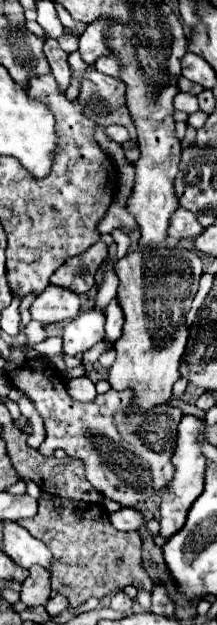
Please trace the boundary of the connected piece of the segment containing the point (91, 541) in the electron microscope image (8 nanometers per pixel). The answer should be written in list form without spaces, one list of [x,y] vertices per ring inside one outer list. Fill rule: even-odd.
[[[40,498],[38,512],[32,518],[16,522],[34,538],[42,540],[54,554],[52,588],[70,598],[70,608],[90,596],[104,598],[112,592],[134,586],[152,592],[154,584],[142,566],[142,538],[138,532],[120,532],[108,520],[102,506],[74,498]]]

